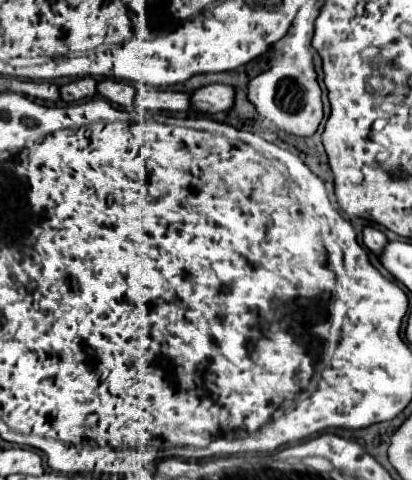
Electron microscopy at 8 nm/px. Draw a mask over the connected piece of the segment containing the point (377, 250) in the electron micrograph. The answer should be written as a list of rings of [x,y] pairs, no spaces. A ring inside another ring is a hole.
[[[372,225],[364,227],[364,237],[362,237],[362,241],[364,241],[364,245],[366,245],[374,255],[380,255],[382,249],[384,249],[384,245],[388,243],[386,235],[384,235],[380,229],[372,227]]]

